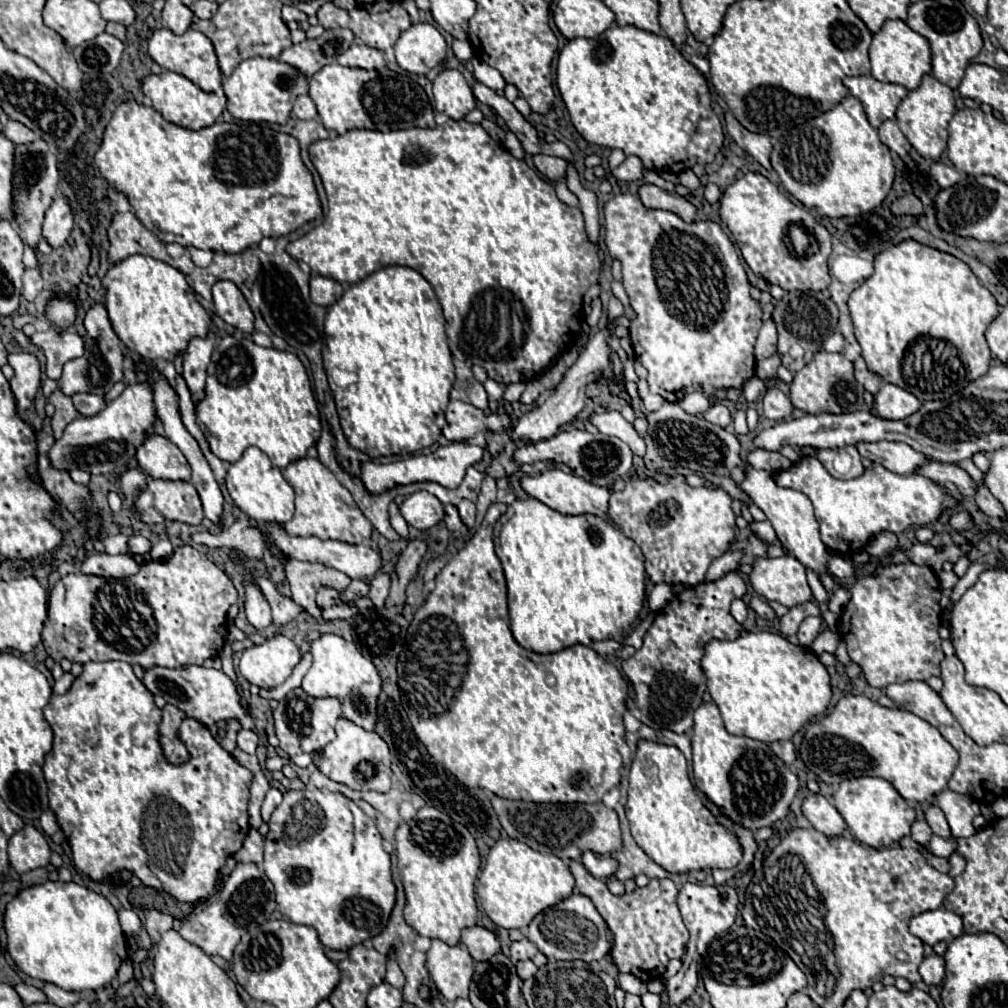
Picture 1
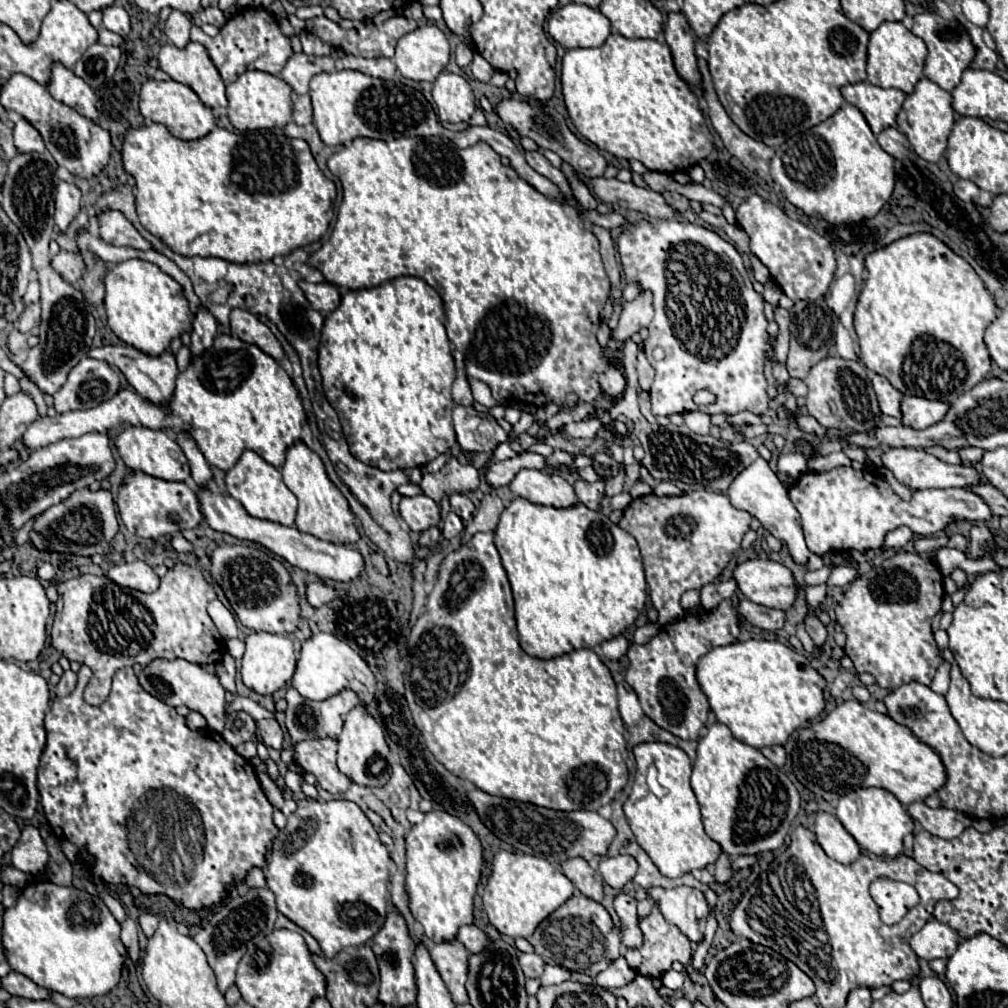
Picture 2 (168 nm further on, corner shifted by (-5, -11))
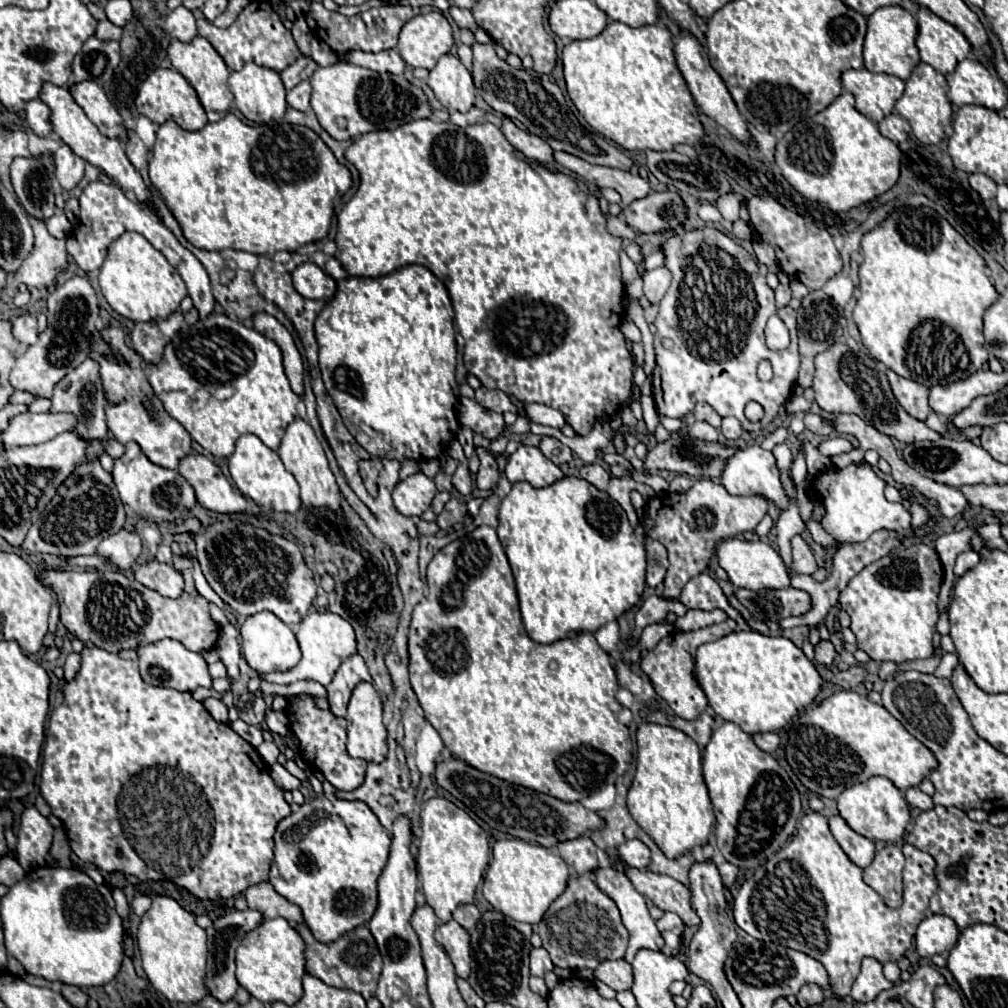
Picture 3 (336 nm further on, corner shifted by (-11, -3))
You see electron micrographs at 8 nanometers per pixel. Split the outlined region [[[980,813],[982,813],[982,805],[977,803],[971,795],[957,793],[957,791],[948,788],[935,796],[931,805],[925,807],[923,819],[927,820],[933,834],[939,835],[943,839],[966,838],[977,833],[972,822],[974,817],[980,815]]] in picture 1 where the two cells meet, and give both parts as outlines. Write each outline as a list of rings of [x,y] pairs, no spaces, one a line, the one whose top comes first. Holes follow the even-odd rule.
[[[948,788],[935,796],[933,803],[945,814],[952,838],[966,838],[977,833],[972,822],[974,817],[982,813],[982,805],[971,795],[957,793]]]
[[[931,803],[931,805],[927,805],[923,815],[923,819],[927,820],[934,835],[939,835],[943,839],[952,838],[949,822],[947,822],[945,814],[936,804]]]

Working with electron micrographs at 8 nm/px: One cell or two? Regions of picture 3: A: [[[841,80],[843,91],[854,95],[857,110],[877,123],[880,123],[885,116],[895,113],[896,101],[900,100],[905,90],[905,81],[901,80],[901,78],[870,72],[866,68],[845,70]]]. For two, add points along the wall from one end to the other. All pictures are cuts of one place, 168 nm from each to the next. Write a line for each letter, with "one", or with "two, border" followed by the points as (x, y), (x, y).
A: one

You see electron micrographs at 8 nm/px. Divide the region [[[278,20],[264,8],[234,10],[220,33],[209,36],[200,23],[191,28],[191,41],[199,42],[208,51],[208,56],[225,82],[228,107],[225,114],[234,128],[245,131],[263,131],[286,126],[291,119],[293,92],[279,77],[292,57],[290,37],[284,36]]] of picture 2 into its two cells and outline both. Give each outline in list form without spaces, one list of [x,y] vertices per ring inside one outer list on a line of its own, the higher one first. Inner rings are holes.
[[[242,8],[234,10],[232,18],[224,23],[220,33],[213,37],[205,34],[200,23],[194,23],[191,28],[191,41],[199,42],[206,48],[225,84],[236,81],[246,70],[260,70],[279,77],[293,51],[290,47],[290,37],[282,34],[278,24],[277,18],[264,8]]]
[[[246,70],[236,81],[225,85],[228,107],[225,114],[234,128],[245,131],[263,131],[286,126],[291,119],[293,92],[280,77],[260,70]]]

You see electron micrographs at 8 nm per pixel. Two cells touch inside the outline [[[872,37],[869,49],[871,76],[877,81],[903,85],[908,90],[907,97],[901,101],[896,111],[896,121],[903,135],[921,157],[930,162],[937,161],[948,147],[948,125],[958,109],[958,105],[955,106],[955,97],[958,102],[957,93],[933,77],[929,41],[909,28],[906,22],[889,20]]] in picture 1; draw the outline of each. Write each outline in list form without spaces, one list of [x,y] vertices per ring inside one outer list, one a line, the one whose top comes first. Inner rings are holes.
[[[889,20],[872,37],[869,49],[871,76],[877,81],[896,83],[908,91],[914,91],[918,89],[924,75],[931,74],[933,59],[929,41],[909,28],[906,22]]]
[[[927,74],[924,75],[918,89],[908,91],[907,97],[901,101],[896,111],[896,121],[903,135],[919,155],[930,162],[942,157],[948,147],[948,125],[958,109],[958,105],[955,106],[955,97],[958,102],[958,95],[953,89],[937,81],[933,74]]]

